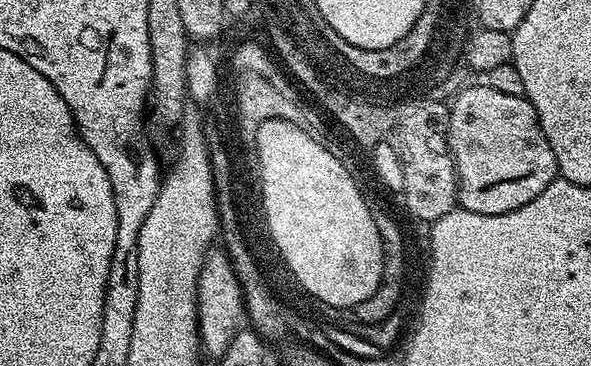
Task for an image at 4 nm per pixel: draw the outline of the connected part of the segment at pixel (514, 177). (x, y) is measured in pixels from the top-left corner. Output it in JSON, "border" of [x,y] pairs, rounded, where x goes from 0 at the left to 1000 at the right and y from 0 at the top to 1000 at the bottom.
{"border":[[[824,227],[799,232],[761,276],[758,404],[772,448],[777,568],[809,587],[876,577],[944,484],[937,413],[893,268],[849,260]]]}

